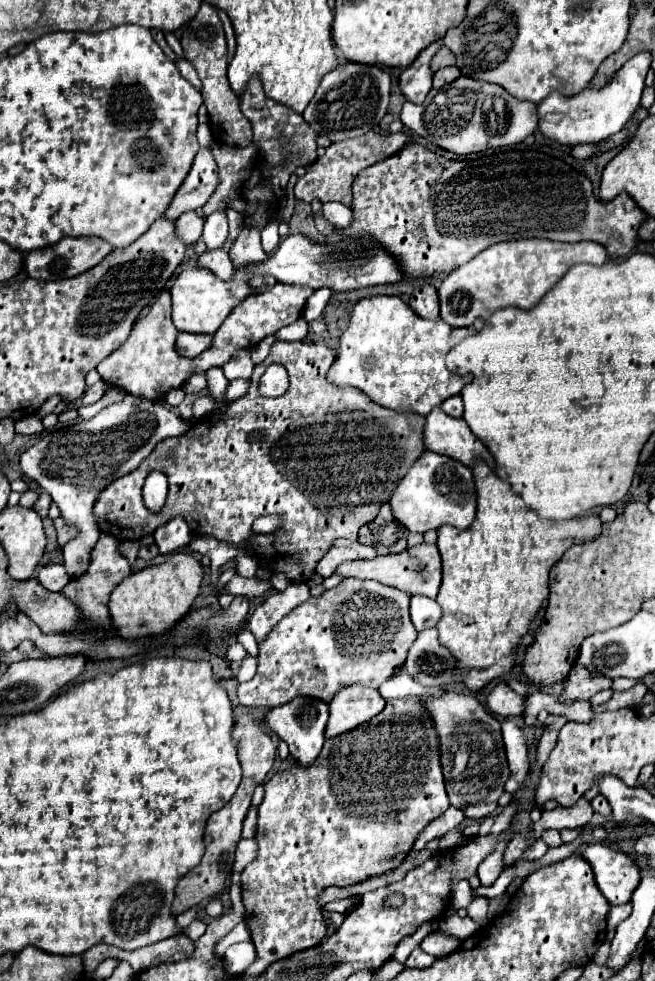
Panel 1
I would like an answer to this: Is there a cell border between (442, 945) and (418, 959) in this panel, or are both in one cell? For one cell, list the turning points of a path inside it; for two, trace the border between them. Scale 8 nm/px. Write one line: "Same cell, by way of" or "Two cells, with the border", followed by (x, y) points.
Two cells, with the border (419, 947), (424, 953), (431, 954), (431, 956), (436, 956), (438, 959)

